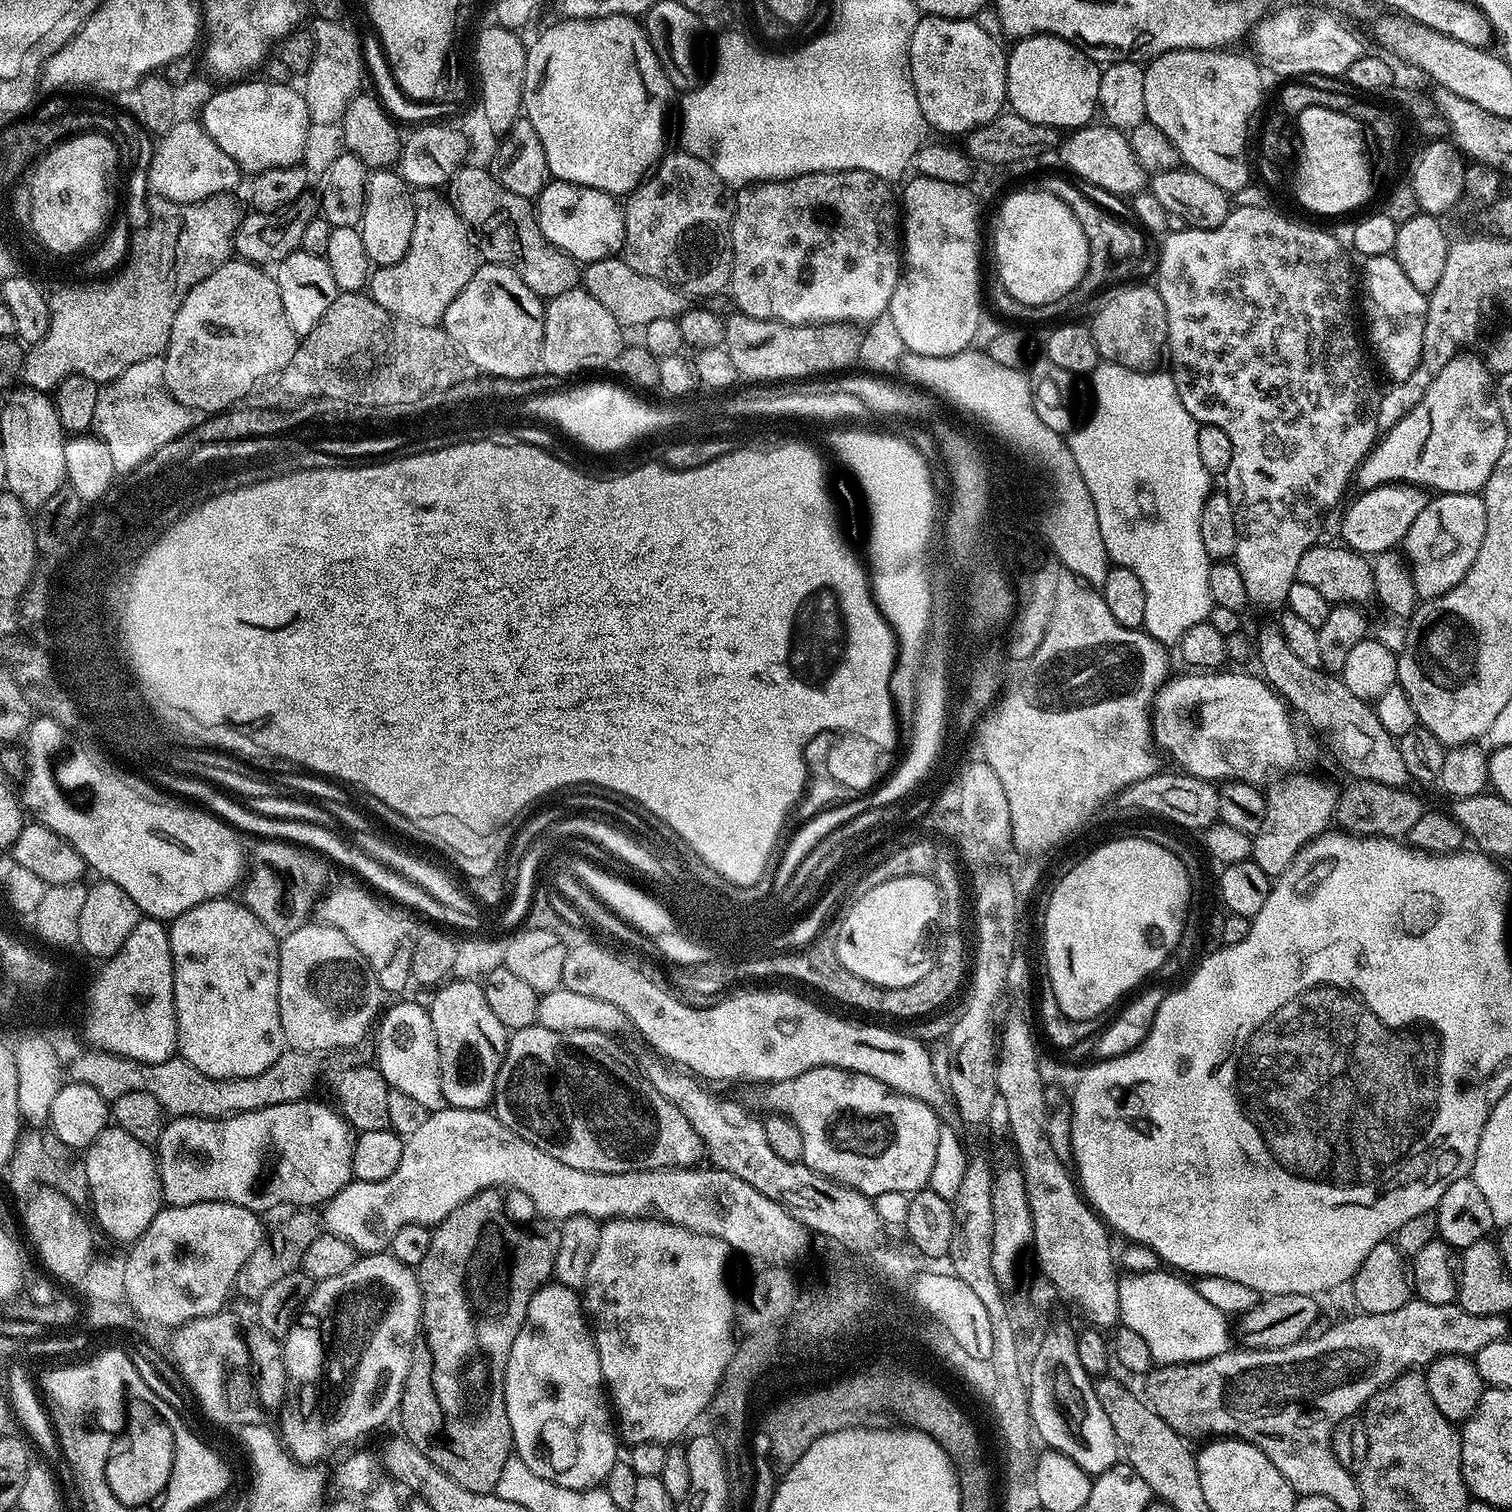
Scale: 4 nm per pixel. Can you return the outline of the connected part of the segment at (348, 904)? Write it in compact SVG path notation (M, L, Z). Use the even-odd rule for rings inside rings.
M359 887L338 888L328 897L325 895L318 904L319 919L342 930L342 934L350 938L350 943L356 947L358 954L362 954L370 970L374 970L374 978L378 978L378 986L382 986L385 994L400 992L407 984L413 983L414 946L422 931L421 925L416 925L417 917L409 909L393 906L377 898L367 887Z

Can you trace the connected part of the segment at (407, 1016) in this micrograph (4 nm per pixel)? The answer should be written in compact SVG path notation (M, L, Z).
M404 1000L401 1004L396 1004L392 1009L390 1008L378 1020L380 1033L376 1036L376 1060L380 1063L379 1075L383 1076L389 1088L402 1090L405 1094L410 1094L410 1098L415 1098L421 1106L426 1106L429 1114L442 1110L446 1105L442 1094L438 1042L434 1034L431 1011L425 1005L423 1008L422 1005L415 1004L412 1000Z

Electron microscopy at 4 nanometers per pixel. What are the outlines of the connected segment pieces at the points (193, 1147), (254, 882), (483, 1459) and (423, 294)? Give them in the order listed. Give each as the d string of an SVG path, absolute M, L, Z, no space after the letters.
M309 1098L266 1106L253 1112L237 1112L235 1116L178 1116L169 1119L154 1145L154 1155L160 1170L160 1190L165 1205L177 1208L217 1200L265 1214L279 1204L323 1206L332 1200L334 1194L338 1194L354 1179L353 1143L353 1129L343 1115L337 1109L335 1112L319 1104L316 1098Z
M268 838L257 844L260 845L250 852L250 871L243 885L242 900L270 934L283 938L309 923L311 916L308 915L311 912L313 915L321 895L320 887L324 884L325 861L309 849L291 842Z
M496 1190L480 1192L476 1195L474 1202L458 1205L455 1210L441 1224L432 1228L432 1237L430 1238L430 1250L426 1250L426 1258L418 1266L418 1275L420 1278L420 1296L424 1299L424 1311L422 1313L422 1337L426 1341L430 1350L430 1358L433 1359L432 1382L436 1396L440 1396L440 1404L444 1404L444 1420L448 1420L448 1440L440 1440L436 1436L436 1428L408 1428L405 1436L418 1450L422 1452L434 1464L438 1470L442 1470L451 1480L458 1482L466 1490L475 1492L495 1493L498 1486L498 1478L502 1478L502 1470L506 1462L513 1459L514 1445L512 1443L512 1431L510 1430L510 1418L506 1414L506 1398L504 1397L504 1375L506 1366L510 1358L510 1350L518 1330L524 1325L524 1315L528 1309L528 1299L532 1293L538 1291L542 1285L549 1283L554 1276L554 1248L550 1243L547 1244L540 1236L531 1236L524 1232L519 1236L516 1233L514 1225L508 1221L508 1216L500 1212L504 1204L500 1201L501 1193Z
M416 188L412 192L412 205L416 213L414 214L414 230L410 234L410 246L406 250L406 254L398 262L393 264L385 264L377 267L370 276L370 295L374 302L378 302L378 306L382 306L382 310L386 310L394 317L402 320L412 320L415 324L435 324L439 325L443 321L446 310L450 306L450 302L454 302L454 298L458 298L458 294L462 294L462 290L466 286L466 282L470 282L470 278L476 273L478 267L478 248L474 243L473 233L460 215L456 213L456 207L452 205L451 200L443 191L435 188Z

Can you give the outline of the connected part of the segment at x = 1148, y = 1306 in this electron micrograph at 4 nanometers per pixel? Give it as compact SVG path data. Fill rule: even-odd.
M1161 1270L1150 1274L1129 1272L1121 1275L1118 1280L1119 1323L1123 1327L1142 1334L1146 1346L1150 1346L1150 1354L1157 1365L1190 1364L1197 1360L1209 1360L1229 1351L1230 1348L1230 1344L1228 1344L1230 1324L1224 1313L1214 1310L1214 1306L1210 1306L1210 1302L1202 1299L1202 1294L1196 1292L1195 1283L1188 1281L1187 1284L1183 1279L1187 1280L1175 1271Z

